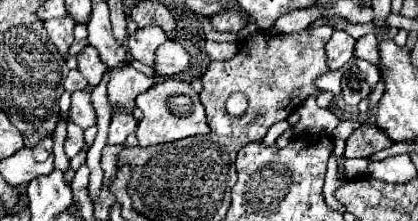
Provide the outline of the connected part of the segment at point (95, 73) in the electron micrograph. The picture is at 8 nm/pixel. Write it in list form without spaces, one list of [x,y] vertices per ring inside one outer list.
[[[86,47],[78,55],[78,71],[88,79],[92,87],[96,87],[102,79],[102,75],[108,71],[108,67],[98,59],[98,51],[94,47]]]

